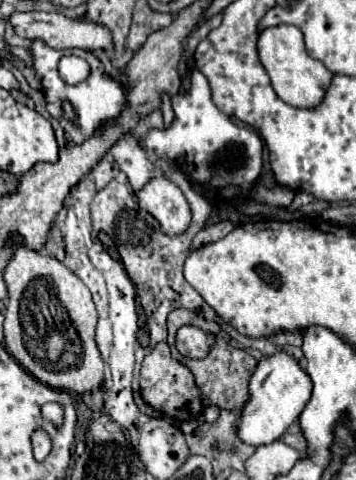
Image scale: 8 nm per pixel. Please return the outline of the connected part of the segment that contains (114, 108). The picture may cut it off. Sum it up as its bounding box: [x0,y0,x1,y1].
[31,41,123,141]

